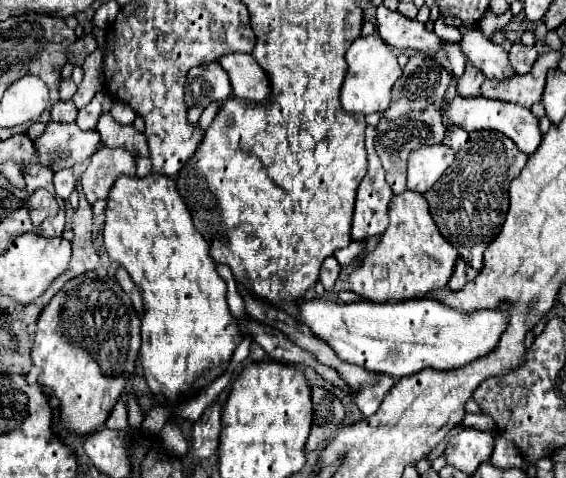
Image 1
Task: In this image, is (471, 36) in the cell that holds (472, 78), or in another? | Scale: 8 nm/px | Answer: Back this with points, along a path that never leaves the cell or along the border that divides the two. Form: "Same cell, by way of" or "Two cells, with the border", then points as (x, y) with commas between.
Two cells, with the border (467, 61), (472, 62), (472, 64), (476, 66), (476, 68), (479, 68), (484, 73), (484, 76), (486, 76), (487, 79)

